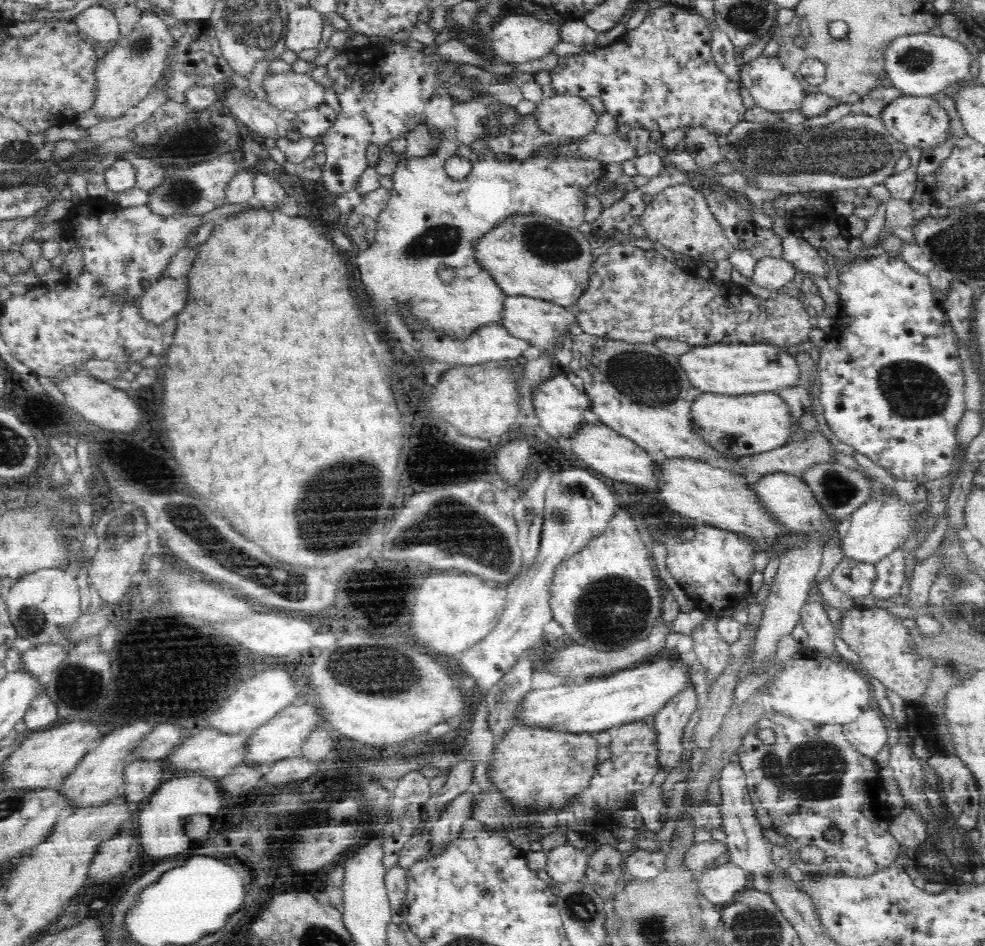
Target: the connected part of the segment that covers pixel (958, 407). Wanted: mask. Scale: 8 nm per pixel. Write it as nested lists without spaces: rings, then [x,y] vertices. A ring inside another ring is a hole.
[[[891,248],[884,249],[880,256],[872,258],[859,257],[850,265],[850,268],[840,274],[834,281],[834,288],[839,294],[841,301],[842,321],[833,324],[833,332],[828,335],[819,353],[816,354],[816,370],[820,375],[820,393],[819,400],[822,406],[824,420],[832,434],[844,442],[853,446],[857,452],[864,454],[880,466],[888,468],[891,475],[900,480],[914,480],[920,485],[925,485],[930,480],[940,480],[940,478],[955,478],[968,466],[968,449],[962,445],[958,439],[958,426],[968,412],[966,406],[966,374],[962,370],[962,352],[960,352],[960,342],[956,338],[956,332],[950,322],[946,309],[942,302],[934,298],[934,289],[926,275],[915,272],[902,256],[897,255]]]

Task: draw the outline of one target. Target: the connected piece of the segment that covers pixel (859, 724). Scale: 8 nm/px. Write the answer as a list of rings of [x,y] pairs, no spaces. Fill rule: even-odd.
[[[866,708],[849,724],[843,726],[846,738],[864,756],[875,758],[888,738],[887,722],[878,708]]]

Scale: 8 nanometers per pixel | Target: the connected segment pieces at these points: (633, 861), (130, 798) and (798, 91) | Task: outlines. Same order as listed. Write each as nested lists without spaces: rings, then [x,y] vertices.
[[[636,850],[625,860],[625,875],[636,879],[658,877],[665,870],[666,860],[664,850]]]
[[[137,761],[124,769],[124,802],[126,806],[140,806],[146,802],[161,785],[163,762]]]
[[[761,54],[755,57],[744,56],[739,73],[741,84],[748,88],[755,104],[770,112],[777,112],[781,115],[784,112],[800,110],[804,106],[804,100],[810,96],[810,93],[796,78],[796,75],[784,68],[784,65],[774,56],[766,57]]]

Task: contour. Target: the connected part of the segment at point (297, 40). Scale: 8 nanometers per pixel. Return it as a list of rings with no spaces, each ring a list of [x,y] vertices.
[[[312,6],[292,7],[288,22],[288,34],[286,34],[287,49],[298,53],[302,50],[318,48],[322,42],[324,26],[324,16]]]

